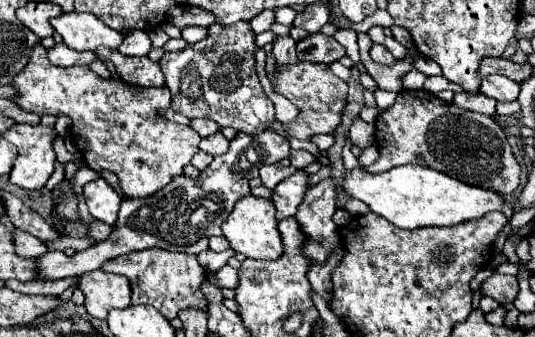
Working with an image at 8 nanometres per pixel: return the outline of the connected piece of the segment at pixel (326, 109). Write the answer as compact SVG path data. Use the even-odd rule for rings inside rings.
M298 61L294 65L288 67L280 67L274 65L274 91L278 95L284 95L286 99L290 99L298 109L300 115L294 123L290 125L282 125L278 119L274 119L270 123L268 129L272 129L274 133L284 135L286 139L310 139L314 135L320 133L334 133L336 127L342 123L342 111L346 107L346 93L348 93L348 83L342 81L340 77L336 77L328 65L320 65L320 63L310 63L310 61Z

